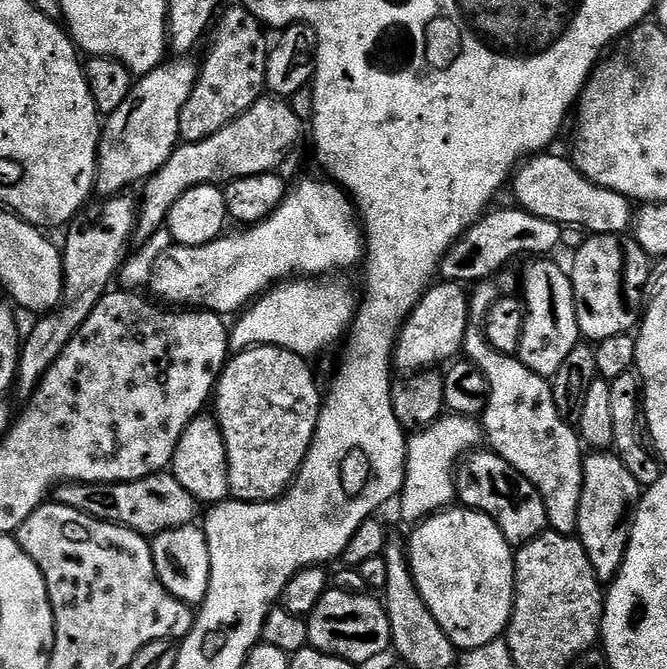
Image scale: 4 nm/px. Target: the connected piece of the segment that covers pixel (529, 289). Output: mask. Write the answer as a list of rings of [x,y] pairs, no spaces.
[[[536,258],[524,268],[524,325],[518,358],[534,374],[551,378],[558,374],[562,362],[576,345],[581,343],[580,327],[576,317],[576,299],[572,293],[572,277],[552,261],[552,258]]]

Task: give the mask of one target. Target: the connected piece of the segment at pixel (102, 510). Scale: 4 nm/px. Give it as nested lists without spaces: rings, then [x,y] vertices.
[[[167,471],[121,484],[64,482],[55,489],[54,500],[55,503],[78,510],[96,520],[123,524],[125,528],[134,530],[145,538],[157,536],[158,533],[177,528],[178,525],[193,523],[197,519],[195,516],[196,508],[198,509],[198,501]]]

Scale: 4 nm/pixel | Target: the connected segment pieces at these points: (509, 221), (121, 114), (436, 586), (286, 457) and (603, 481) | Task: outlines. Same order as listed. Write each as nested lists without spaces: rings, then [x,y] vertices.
[[[523,210],[516,212],[495,212],[489,211],[480,217],[459,240],[453,244],[452,248],[442,261],[442,276],[448,282],[465,282],[464,280],[480,280],[476,282],[488,282],[495,272],[500,272],[515,256],[520,256],[523,252],[536,252],[541,248],[541,253],[552,254],[552,251],[560,244],[561,225],[551,224],[548,220],[538,220],[535,216]]]
[[[168,58],[153,72],[146,73],[133,83],[132,92],[126,98],[126,102],[122,102],[122,106],[118,106],[118,110],[114,110],[114,114],[106,117],[102,124],[100,149],[96,155],[96,185],[94,187],[97,193],[101,192],[99,194],[101,197],[111,198],[128,190],[124,188],[130,187],[131,184],[139,185],[167,162],[170,154],[181,143],[182,106],[186,106],[186,98],[190,98],[199,76],[200,69],[197,61],[192,61],[192,58]]]
[[[452,506],[435,516],[417,523],[412,541],[407,541],[408,564],[414,574],[414,582],[430,606],[430,614],[442,626],[453,645],[460,650],[484,648],[491,640],[505,635],[508,619],[512,617],[512,601],[516,594],[516,562],[514,548],[506,542],[502,530],[484,512],[463,506]]]
[[[248,348],[245,352],[237,352],[224,365],[224,371],[221,372],[219,381],[214,389],[214,415],[220,423],[220,429],[224,435],[224,445],[228,455],[228,486],[231,495],[235,499],[245,502],[267,502],[270,500],[279,500],[285,492],[288,491],[291,483],[296,478],[297,472],[300,471],[302,462],[308,453],[308,447],[312,445],[312,439],[316,433],[316,423],[320,417],[322,407],[322,392],[316,389],[316,380],[312,377],[312,372],[308,369],[309,361],[303,356],[294,354],[285,348]]]
[[[588,454],[584,456],[584,485],[578,510],[578,526],[575,535],[594,566],[594,574],[601,582],[616,579],[628,549],[629,520],[640,503],[642,486],[626,470],[615,454]]]

